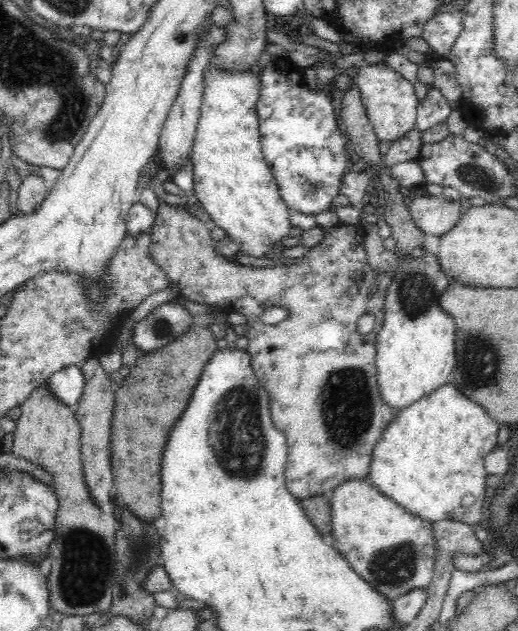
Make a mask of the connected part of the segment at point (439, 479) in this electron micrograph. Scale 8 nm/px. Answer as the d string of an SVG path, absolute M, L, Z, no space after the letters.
M444 384L420 401L396 413L396 419L387 426L381 440L373 449L369 476L372 486L393 500L401 508L431 524L443 519L460 521L470 506L463 505L463 497L471 494L485 496L487 478L484 458L497 445L497 433L500 426L493 418L485 414L481 406L465 398L457 388Z

